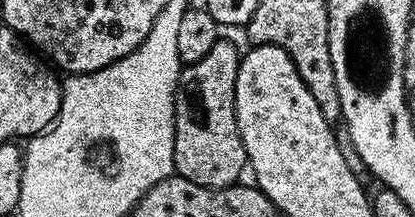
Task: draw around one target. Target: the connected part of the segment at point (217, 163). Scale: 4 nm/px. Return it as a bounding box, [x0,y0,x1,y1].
[173,38,247,188]

